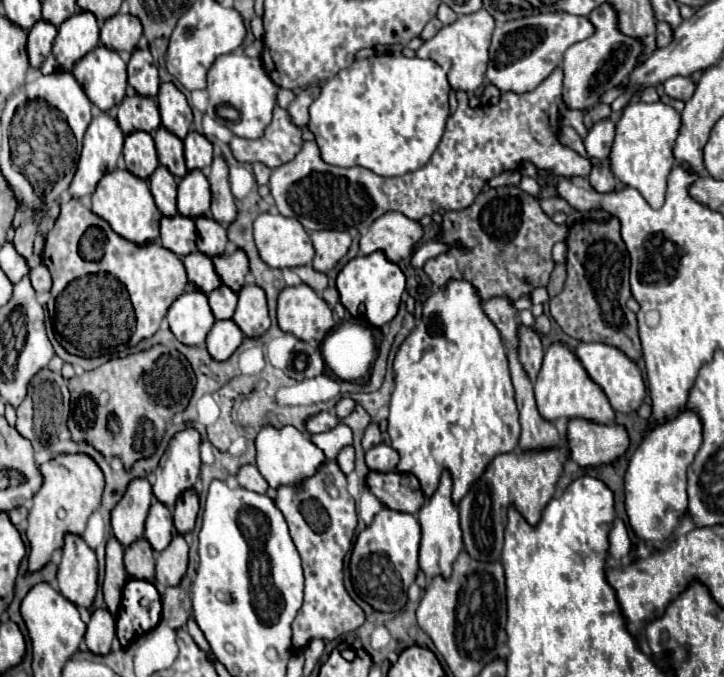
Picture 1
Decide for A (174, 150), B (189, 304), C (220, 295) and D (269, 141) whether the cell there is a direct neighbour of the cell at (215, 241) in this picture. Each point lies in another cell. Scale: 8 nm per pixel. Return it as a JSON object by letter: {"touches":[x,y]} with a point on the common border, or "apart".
{"A":"apart","B":"apart","C":"apart","D":"apart"}

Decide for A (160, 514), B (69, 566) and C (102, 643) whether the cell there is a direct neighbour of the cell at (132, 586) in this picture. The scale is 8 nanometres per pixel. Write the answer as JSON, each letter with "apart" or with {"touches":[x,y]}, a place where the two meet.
{"A":"apart","B":"apart","C":{"touches":[115,628]}}

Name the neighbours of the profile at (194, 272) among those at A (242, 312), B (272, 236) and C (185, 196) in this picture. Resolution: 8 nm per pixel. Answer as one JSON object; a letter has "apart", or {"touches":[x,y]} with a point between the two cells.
{"A":"apart","B":"apart","C":"apart"}

